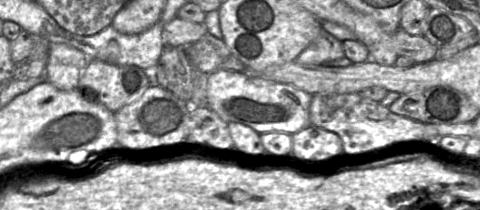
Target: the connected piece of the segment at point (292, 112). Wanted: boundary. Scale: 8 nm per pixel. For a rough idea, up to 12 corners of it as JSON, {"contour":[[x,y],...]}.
{"contour":[[245,72],[208,76],[207,107],[258,134],[311,126],[309,93]]}

